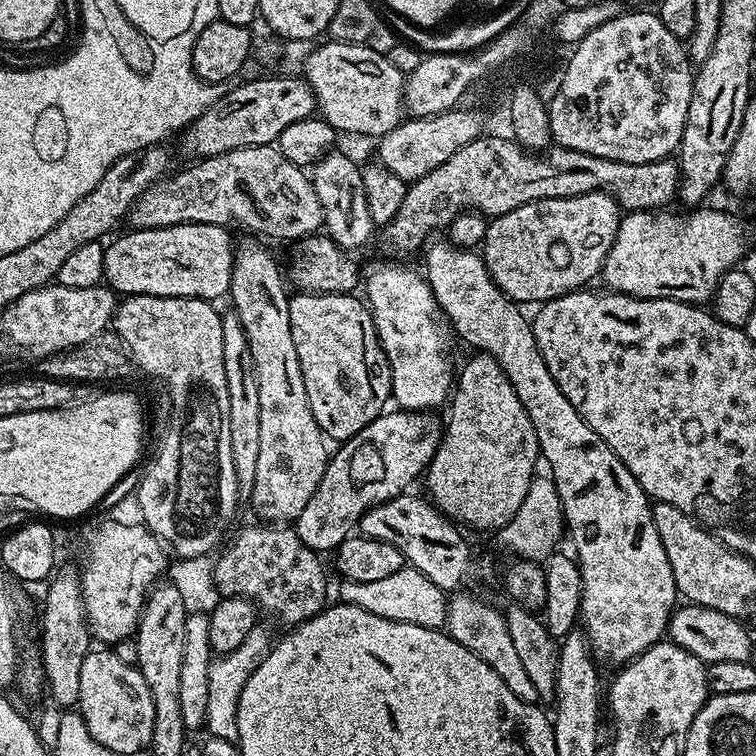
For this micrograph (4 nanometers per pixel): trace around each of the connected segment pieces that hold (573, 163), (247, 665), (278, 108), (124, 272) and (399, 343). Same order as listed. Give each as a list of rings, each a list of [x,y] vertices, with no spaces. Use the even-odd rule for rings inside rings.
[[[481,135],[474,142],[458,150],[438,170],[430,170],[422,178],[411,181],[405,190],[405,198],[398,207],[398,212],[388,224],[383,225],[384,248],[392,258],[408,258],[429,243],[430,237],[439,230],[447,229],[448,223],[460,212],[482,212],[489,218],[495,218],[514,210],[518,206],[526,206],[535,200],[549,200],[550,198],[570,198],[578,194],[591,192],[605,192],[614,198],[625,213],[650,212],[663,209],[663,204],[677,199],[680,190],[680,165],[675,159],[667,158],[652,162],[642,162],[634,165],[631,162],[611,161],[610,158],[595,157],[574,149],[553,147],[547,154],[537,154],[527,151],[518,145],[511,137]]]
[[[260,620],[251,628],[250,633],[246,634],[245,641],[236,650],[217,655],[213,659],[207,671],[209,697],[206,701],[206,718],[204,719],[204,728],[209,735],[236,744],[238,698],[241,697],[242,688],[246,686],[254,670],[268,656],[273,642],[274,635],[272,636],[271,628],[264,623],[264,620]]]
[[[268,76],[265,80],[248,80],[237,86],[233,92],[225,91],[193,124],[179,133],[180,150],[188,158],[205,160],[208,156],[226,154],[239,148],[257,148],[263,144],[275,145],[279,141],[282,130],[293,122],[309,119],[317,111],[316,96],[307,80],[296,76]]]
[[[184,223],[172,227],[141,228],[125,231],[126,234],[108,244],[104,249],[103,272],[105,285],[120,296],[152,296],[152,297],[198,297],[209,302],[214,298],[225,297],[230,284],[230,274],[233,268],[234,240],[231,240],[229,229],[221,224],[212,223]]]
[[[388,262],[392,264],[376,264],[363,281],[363,295],[372,314],[372,321],[376,327],[376,337],[380,339],[380,345],[388,365],[392,371],[391,399],[396,400],[395,407],[409,412],[427,412],[436,410],[440,403],[447,401],[450,389],[454,384],[454,368],[448,365],[448,336],[450,337],[450,325],[443,310],[438,306],[434,298],[432,288],[427,279],[420,276],[412,268],[407,268],[404,262]]]

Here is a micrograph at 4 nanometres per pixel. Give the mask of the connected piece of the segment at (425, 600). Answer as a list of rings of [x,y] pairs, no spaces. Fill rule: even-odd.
[[[405,566],[398,570],[398,574],[389,574],[387,578],[377,578],[374,582],[344,580],[341,585],[339,599],[343,603],[370,610],[370,614],[378,614],[378,618],[439,629],[445,627],[448,619],[449,597],[438,586],[434,586],[434,582],[426,578],[426,574],[411,566]]]

